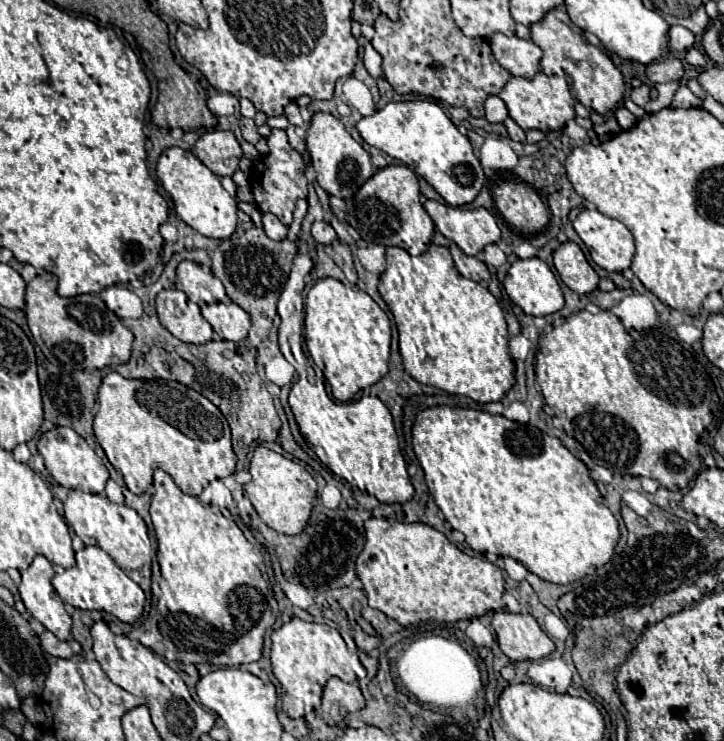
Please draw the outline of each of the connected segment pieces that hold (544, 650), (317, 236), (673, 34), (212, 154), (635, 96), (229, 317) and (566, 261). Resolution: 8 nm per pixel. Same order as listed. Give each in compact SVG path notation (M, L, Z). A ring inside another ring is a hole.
M496 612L492 618L492 628L498 636L502 652L514 662L544 658L556 648L552 638L530 614Z
M314 222L312 224L312 238L318 244L330 244L336 240L336 232L328 222Z
M672 26L668 32L668 50L670 52L680 52L688 50L694 44L694 34L682 26Z
M212 130L198 138L196 156L218 176L232 176L238 170L242 148L230 130Z
M642 84L640 88L634 88L634 90L630 92L632 102L638 104L638 106L644 106L644 104L650 100L651 88L652 86L649 86L648 84Z
M231 299L230 302L214 302L214 304L204 304L199 307L200 310L202 307L202 316L210 322L214 332L222 340L240 342L248 336L250 316Z
M564 242L554 250L554 266L562 282L576 294L588 294L598 286L598 274L588 264L584 252L574 242Z

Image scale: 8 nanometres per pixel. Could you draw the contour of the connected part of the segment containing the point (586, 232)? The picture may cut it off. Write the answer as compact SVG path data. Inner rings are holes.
M584 208L574 220L574 230L600 268L606 272L622 272L630 268L634 238L620 220L606 216L596 208Z

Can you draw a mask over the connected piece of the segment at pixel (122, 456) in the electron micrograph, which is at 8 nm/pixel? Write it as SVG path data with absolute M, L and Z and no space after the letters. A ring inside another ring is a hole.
M118 372L106 374L98 390L94 434L134 494L144 494L150 488L156 468L168 472L176 486L192 496L200 496L210 480L235 472L236 454L222 412L202 394L180 382L128 380Z

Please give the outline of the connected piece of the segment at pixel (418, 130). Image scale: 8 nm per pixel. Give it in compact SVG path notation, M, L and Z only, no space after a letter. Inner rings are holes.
M434 100L388 102L376 114L362 118L356 128L364 142L412 168L450 206L464 206L474 202L486 182L482 164L474 156L470 140L458 132L458 128L446 116L444 108Z

